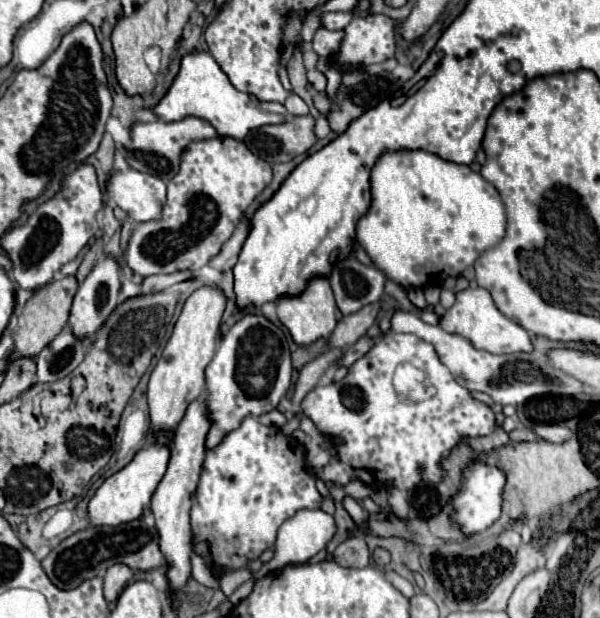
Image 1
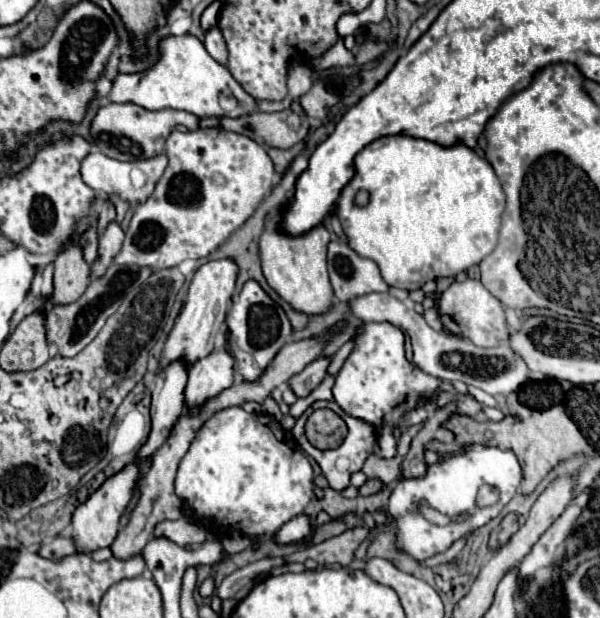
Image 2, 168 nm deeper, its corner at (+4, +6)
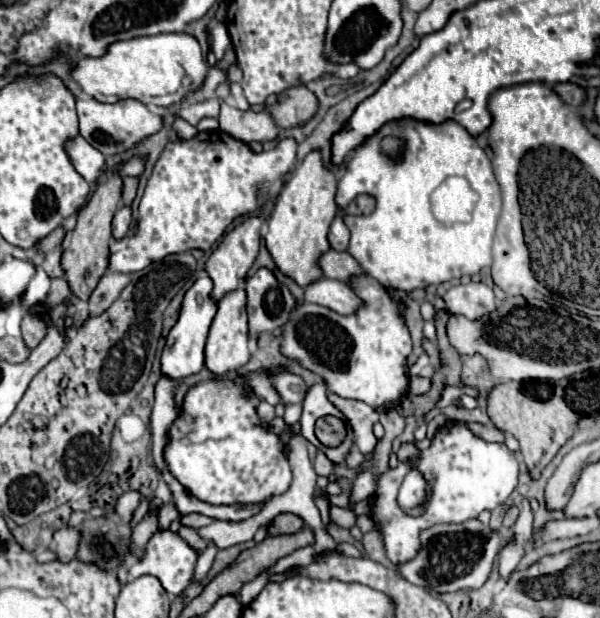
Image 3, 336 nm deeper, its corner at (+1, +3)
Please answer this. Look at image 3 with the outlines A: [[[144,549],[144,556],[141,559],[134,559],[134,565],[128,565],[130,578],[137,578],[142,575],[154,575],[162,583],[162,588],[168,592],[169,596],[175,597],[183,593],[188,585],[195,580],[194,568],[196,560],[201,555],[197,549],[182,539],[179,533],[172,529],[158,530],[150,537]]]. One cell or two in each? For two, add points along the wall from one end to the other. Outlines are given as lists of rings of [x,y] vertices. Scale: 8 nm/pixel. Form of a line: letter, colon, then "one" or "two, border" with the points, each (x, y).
A: one

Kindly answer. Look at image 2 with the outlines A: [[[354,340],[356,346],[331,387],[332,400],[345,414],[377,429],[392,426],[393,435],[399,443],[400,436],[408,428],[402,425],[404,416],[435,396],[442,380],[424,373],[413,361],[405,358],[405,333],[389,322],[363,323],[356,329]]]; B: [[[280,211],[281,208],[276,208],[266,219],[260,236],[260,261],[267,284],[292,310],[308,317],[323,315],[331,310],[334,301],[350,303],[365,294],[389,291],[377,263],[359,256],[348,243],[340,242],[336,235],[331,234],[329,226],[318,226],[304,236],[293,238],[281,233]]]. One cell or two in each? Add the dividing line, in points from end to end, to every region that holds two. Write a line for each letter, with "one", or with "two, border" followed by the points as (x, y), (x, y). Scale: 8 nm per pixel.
A: one
B: two, border (331, 234), (327, 245), (326, 263), (328, 280), (335, 300)

